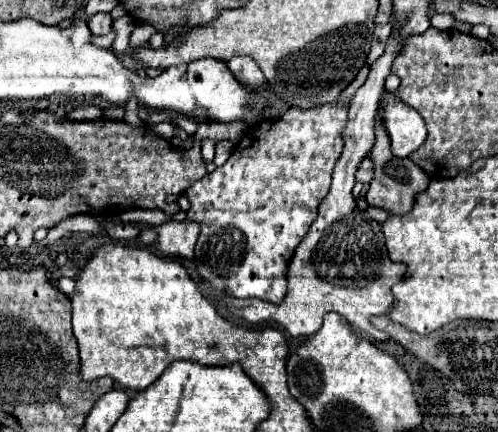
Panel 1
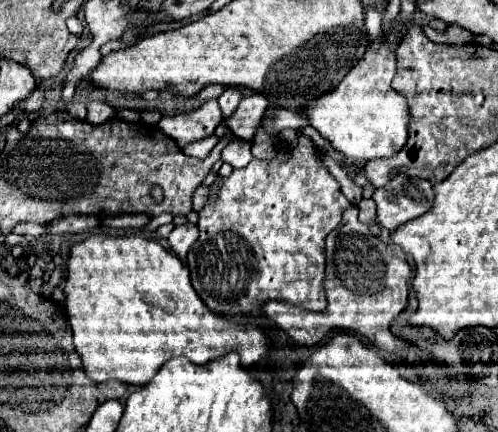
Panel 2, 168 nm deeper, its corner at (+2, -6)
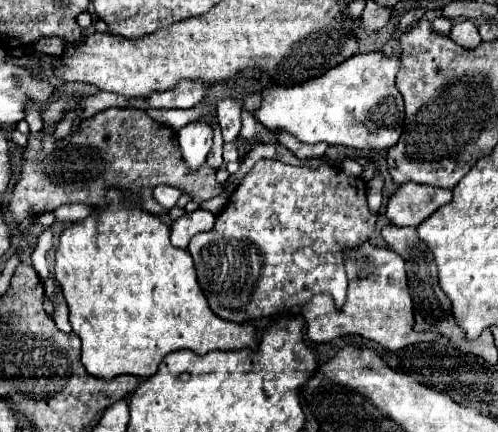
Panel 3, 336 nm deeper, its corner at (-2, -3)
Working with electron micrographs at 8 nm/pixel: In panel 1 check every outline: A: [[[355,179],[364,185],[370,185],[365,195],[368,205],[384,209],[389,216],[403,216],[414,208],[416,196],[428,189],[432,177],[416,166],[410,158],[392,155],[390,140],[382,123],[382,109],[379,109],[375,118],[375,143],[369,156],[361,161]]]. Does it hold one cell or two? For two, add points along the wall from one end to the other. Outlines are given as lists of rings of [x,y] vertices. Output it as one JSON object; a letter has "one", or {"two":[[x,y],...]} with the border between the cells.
{"A":{"two":[[369,156],[373,162],[373,177],[369,183]]}}

